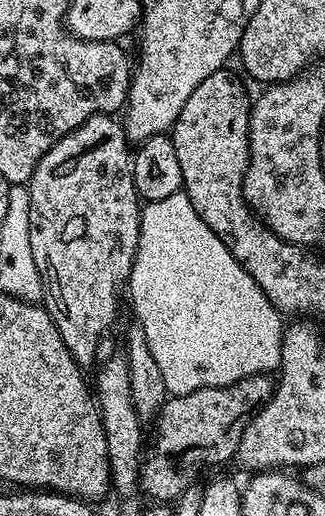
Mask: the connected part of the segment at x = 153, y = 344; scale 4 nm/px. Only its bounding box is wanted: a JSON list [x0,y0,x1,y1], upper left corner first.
[126,191,286,396]

